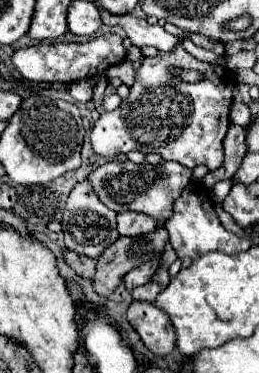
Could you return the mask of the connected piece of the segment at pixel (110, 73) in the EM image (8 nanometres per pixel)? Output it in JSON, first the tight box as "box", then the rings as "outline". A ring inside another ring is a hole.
{"box":[105,59,135,87],"outline":[[[124,59],[121,63],[117,63],[117,65],[113,65],[105,71],[105,75],[111,79],[113,77],[118,77],[121,81],[127,86],[131,87],[133,85],[133,73],[135,70],[132,67],[132,64],[128,59]]]}

